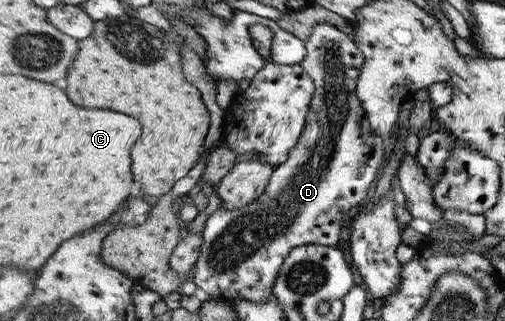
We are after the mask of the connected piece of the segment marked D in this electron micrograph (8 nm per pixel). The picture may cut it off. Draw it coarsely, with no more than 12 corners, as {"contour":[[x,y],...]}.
{"contour":[[312,28],[317,89],[262,197],[202,228],[203,297],[266,302],[291,250],[337,244],[383,138],[350,35]]}

